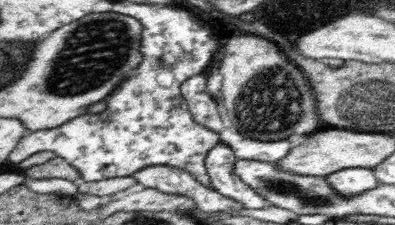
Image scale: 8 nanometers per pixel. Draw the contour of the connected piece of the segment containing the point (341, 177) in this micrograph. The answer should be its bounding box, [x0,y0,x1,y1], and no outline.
[326,167,378,198]

